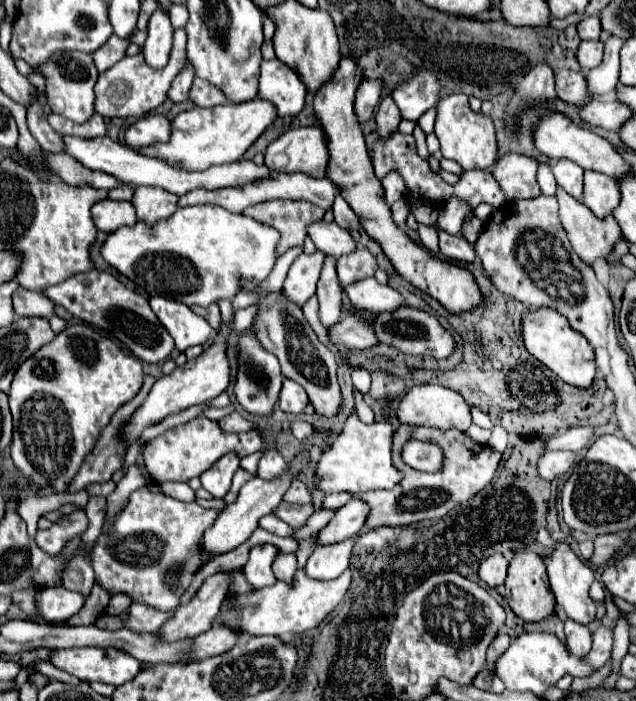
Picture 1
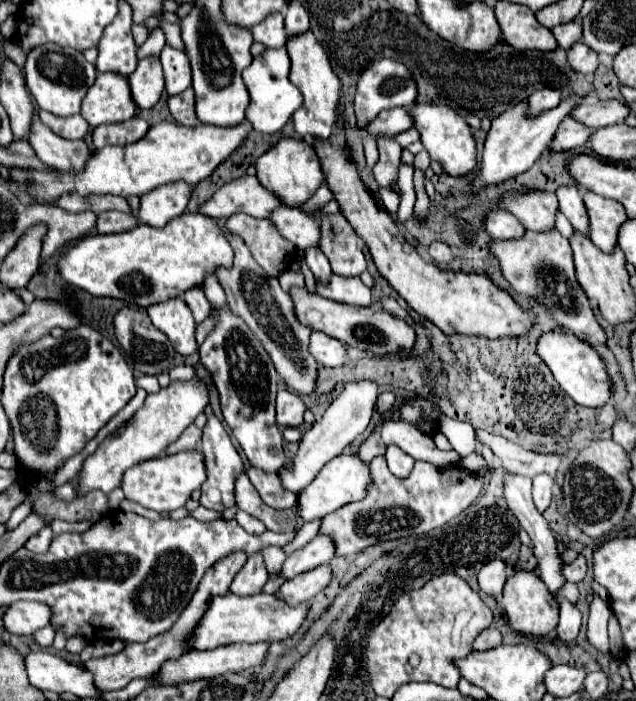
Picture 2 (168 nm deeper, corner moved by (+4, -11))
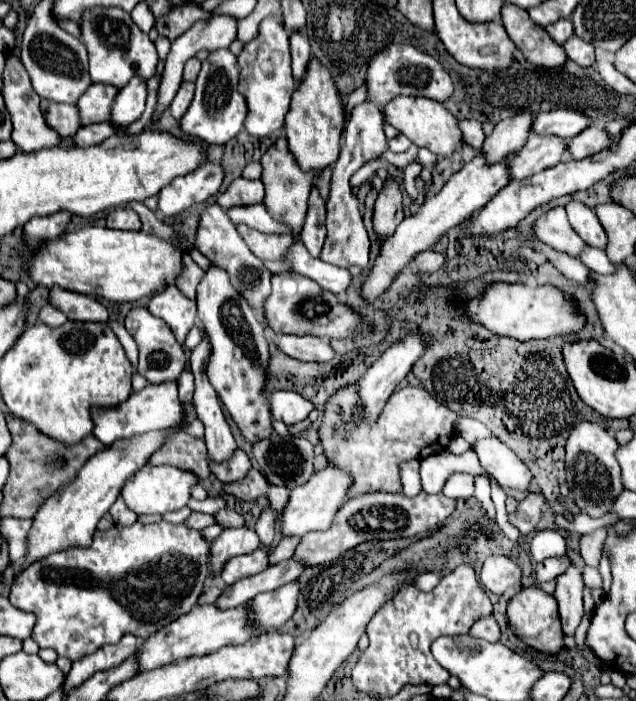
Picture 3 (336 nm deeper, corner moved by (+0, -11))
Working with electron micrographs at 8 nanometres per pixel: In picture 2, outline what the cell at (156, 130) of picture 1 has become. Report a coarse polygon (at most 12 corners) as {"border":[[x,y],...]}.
{"border":[[134,116],[116,124],[92,128],[94,148],[132,144],[148,130],[148,122]]}

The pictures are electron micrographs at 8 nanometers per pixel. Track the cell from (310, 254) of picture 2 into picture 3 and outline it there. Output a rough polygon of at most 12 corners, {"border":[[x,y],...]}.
{"border":[[312,188],[300,238],[312,256],[320,256],[326,236],[324,206]]}

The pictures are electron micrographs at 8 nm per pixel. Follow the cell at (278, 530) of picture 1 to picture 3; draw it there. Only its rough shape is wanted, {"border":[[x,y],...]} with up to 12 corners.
{"border":[[220,510],[214,518],[224,528],[246,526],[244,516],[230,510]]}

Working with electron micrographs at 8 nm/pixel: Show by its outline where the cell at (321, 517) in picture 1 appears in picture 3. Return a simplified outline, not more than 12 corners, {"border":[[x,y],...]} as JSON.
{"border":[[114,524],[24,568],[40,648],[146,640],[204,590],[186,524]]}

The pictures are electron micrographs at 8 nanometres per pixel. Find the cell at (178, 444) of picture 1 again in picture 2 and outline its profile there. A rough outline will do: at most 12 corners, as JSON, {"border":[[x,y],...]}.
{"border":[[200,452],[136,464],[128,500],[156,512],[182,508],[206,480]]}

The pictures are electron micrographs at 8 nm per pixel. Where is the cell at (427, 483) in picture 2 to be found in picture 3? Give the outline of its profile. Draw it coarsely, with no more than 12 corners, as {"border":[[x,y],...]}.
{"border":[[366,492],[308,532],[294,558],[338,560],[362,542],[434,530],[454,510],[444,494]]}

